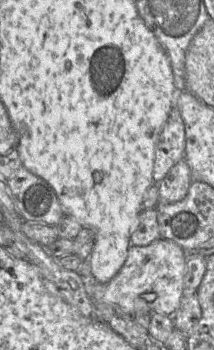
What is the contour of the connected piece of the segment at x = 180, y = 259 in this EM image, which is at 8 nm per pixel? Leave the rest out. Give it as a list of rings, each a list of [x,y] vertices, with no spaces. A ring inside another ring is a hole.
[[[159,238],[147,246],[133,246],[118,274],[107,284],[86,281],[86,291],[92,302],[104,301],[133,316],[138,311],[149,311],[173,316],[184,296],[184,277],[188,252],[171,240]]]

